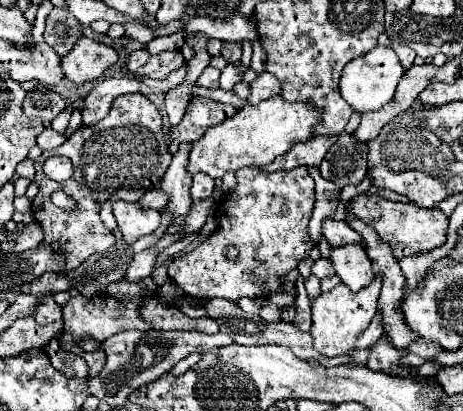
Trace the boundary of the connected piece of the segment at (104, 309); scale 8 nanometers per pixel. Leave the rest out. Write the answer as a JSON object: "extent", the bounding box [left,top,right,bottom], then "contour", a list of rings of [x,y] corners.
{"extent":[58,295,152,377],"contour":[[[76,295],[76,297],[70,297],[66,305],[62,305],[62,311],[64,311],[64,329],[62,329],[62,335],[58,335],[58,341],[60,341],[60,347],[62,349],[68,349],[76,355],[80,355],[86,365],[88,365],[88,375],[94,377],[98,375],[98,371],[102,371],[104,367],[104,361],[106,361],[106,355],[102,349],[96,349],[96,351],[84,351],[78,343],[84,339],[84,337],[90,337],[94,339],[96,343],[104,343],[108,337],[116,335],[118,331],[126,331],[126,329],[140,329],[140,331],[146,331],[150,329],[152,325],[146,323],[142,317],[140,317],[140,307],[144,305],[144,299],[130,299],[130,301],[118,301],[114,297],[106,297],[106,295],[96,295],[92,299],[86,299],[82,295]]]}

